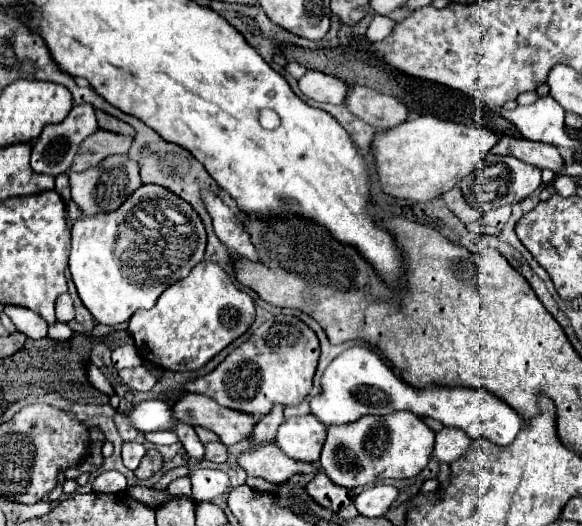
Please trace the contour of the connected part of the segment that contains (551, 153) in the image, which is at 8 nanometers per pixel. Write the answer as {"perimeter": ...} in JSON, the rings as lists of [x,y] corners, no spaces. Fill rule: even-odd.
{"perimeter":[[[502,136],[496,146],[492,148],[494,154],[500,156],[514,156],[526,164],[532,164],[540,170],[548,168],[554,174],[562,174],[564,168],[564,160],[558,152],[556,146],[544,144],[544,142],[532,142],[526,138],[512,138],[512,136]]]}

